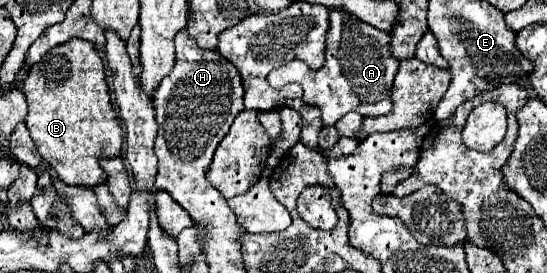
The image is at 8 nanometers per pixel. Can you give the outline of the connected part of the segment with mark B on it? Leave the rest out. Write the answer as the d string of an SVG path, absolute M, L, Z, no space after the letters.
M73 38L65 44L51 48L35 66L31 66L29 76L23 82L23 92L27 96L29 114L25 126L43 156L43 160L57 172L57 176L69 186L97 186L105 182L105 172L99 166L101 158L119 156L123 144L123 128L111 106L109 86L105 80L105 66L97 48L89 40Z

